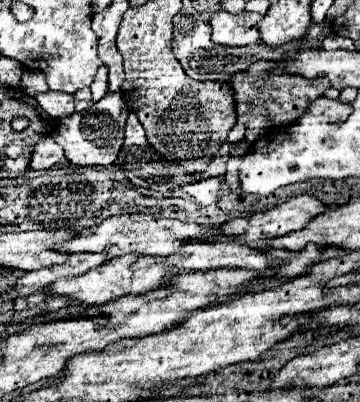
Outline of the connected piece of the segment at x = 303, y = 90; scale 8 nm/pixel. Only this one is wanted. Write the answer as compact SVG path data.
M258 60L252 64L250 70L234 74L230 78L230 84L234 88L236 94L236 112L238 112L238 124L246 126L246 142L256 142L258 138L262 138L268 130L264 128L264 118L272 118L274 126L286 126L288 122L292 122L294 118L302 116L306 112L306 106L320 98L324 94L324 90L330 86L330 82L326 78L312 78L306 80L302 76L274 76L274 74L266 74L266 70L272 66L272 62L264 62Z

